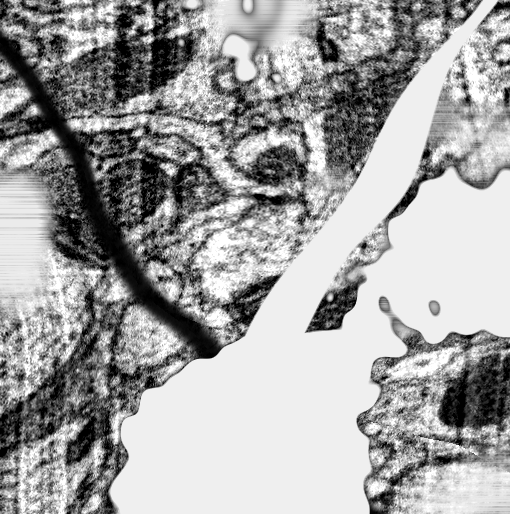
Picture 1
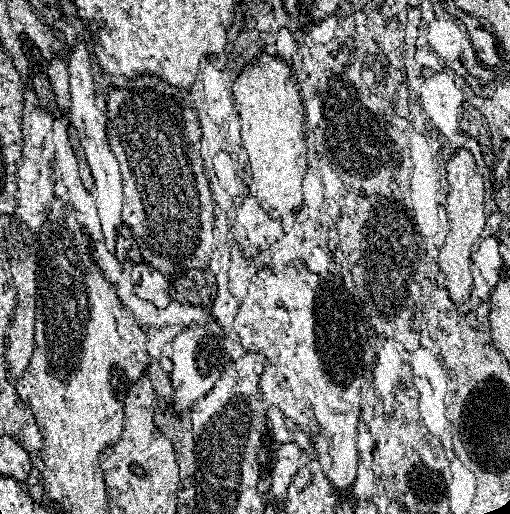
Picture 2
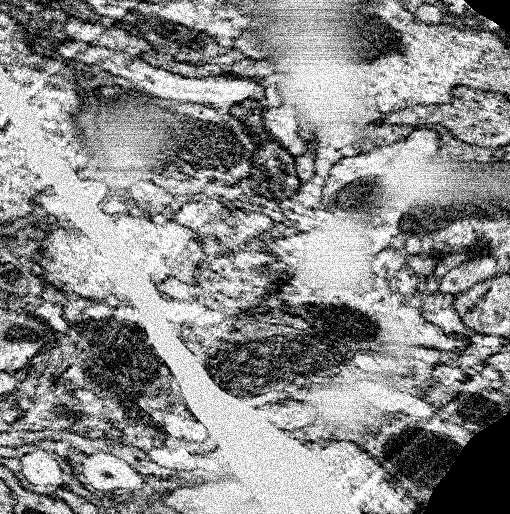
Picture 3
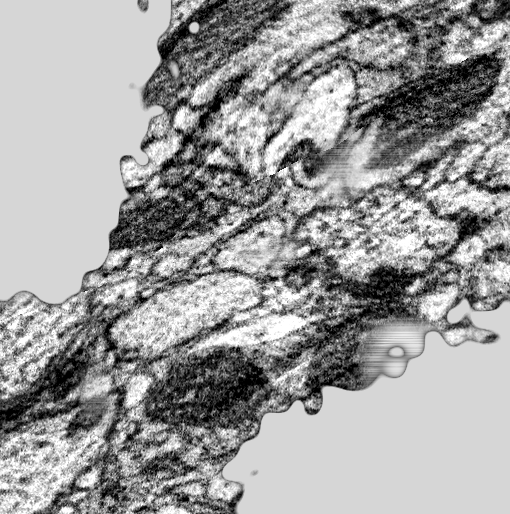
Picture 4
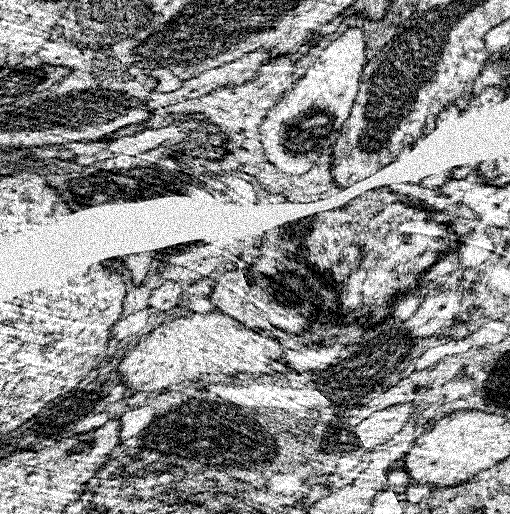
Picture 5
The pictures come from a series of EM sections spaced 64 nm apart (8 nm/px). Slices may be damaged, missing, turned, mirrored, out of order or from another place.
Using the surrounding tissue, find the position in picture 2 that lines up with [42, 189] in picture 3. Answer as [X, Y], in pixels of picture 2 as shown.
[198, 73]

